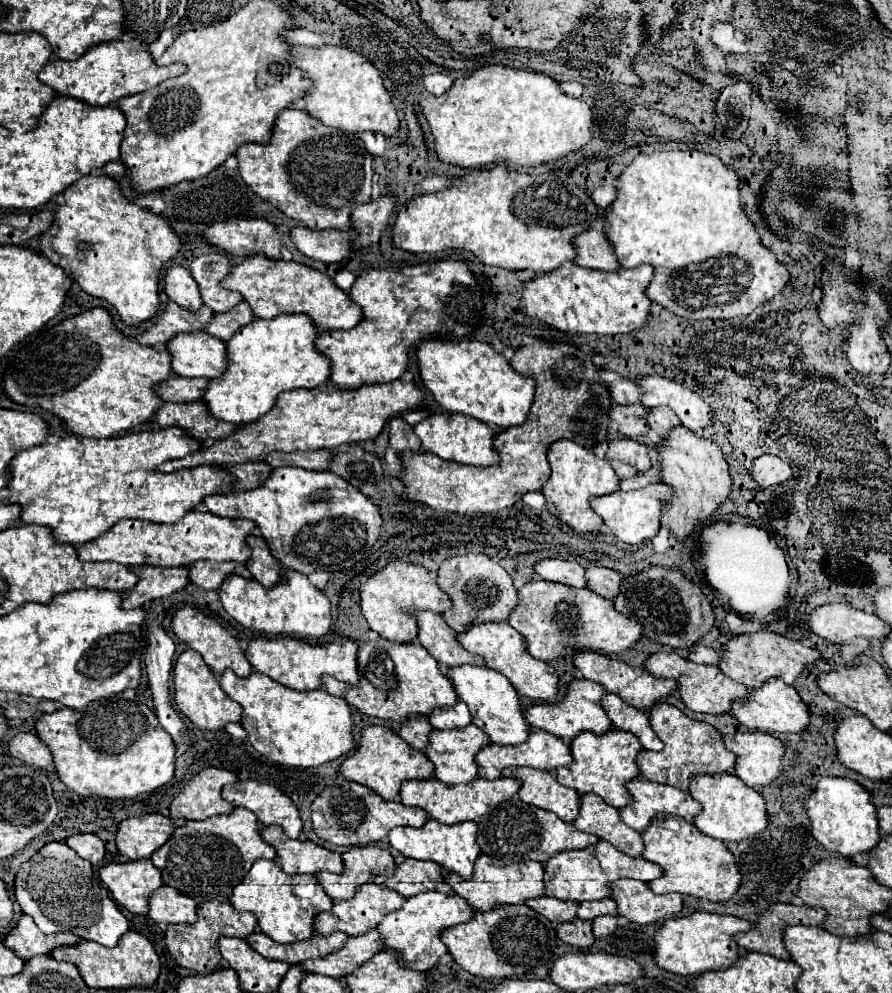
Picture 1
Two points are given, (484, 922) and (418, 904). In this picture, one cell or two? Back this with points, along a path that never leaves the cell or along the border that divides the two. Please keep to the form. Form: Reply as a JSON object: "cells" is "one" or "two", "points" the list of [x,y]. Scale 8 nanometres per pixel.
{"cells":"two","points":[[448,952],[447,947],[445,947],[440,938],[443,929],[467,923],[467,921],[473,918],[473,915],[476,915],[476,912]]}

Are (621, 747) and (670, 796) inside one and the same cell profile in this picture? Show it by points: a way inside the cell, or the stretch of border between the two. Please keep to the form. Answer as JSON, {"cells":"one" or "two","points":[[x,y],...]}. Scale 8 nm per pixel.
{"cells":"two","points":[[619,810],[625,805],[632,803],[632,794],[627,791],[626,786],[629,781],[640,776]]}

